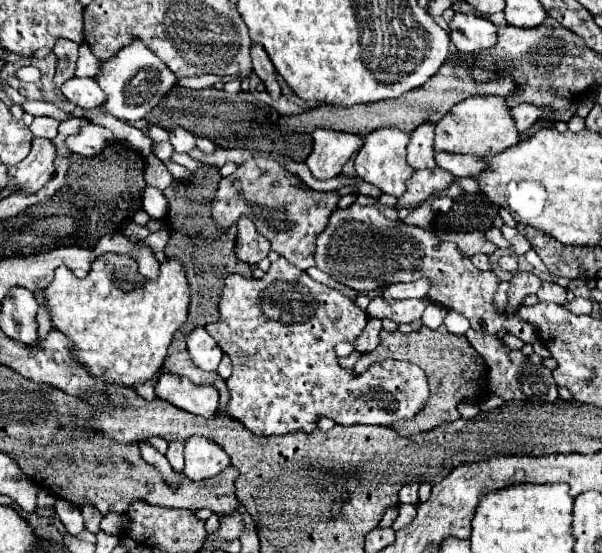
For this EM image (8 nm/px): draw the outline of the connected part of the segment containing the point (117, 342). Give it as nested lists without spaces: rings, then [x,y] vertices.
[[[108,252],[108,254],[102,254],[94,260],[94,266],[90,268],[90,274],[86,278],[74,278],[74,274],[70,274],[70,270],[66,268],[58,268],[56,270],[56,278],[54,282],[46,288],[46,302],[50,306],[50,316],[52,316],[52,326],[60,332],[64,332],[76,346],[76,358],[96,376],[96,378],[104,378],[106,382],[122,382],[124,386],[134,386],[136,382],[142,382],[142,380],[152,380],[160,374],[160,368],[162,368],[162,362],[166,358],[166,350],[172,342],[172,336],[174,332],[186,322],[188,318],[188,308],[190,308],[190,288],[188,288],[188,280],[186,280],[186,272],[182,270],[182,262],[174,260],[170,262],[170,258],[162,260],[160,262],[160,276],[154,280],[154,282],[134,282],[134,288],[132,290],[122,290],[118,286],[118,278],[122,278],[122,274],[126,274],[126,278],[138,278],[138,274],[134,274],[134,258],[130,258],[130,254],[114,254],[114,252]]]

